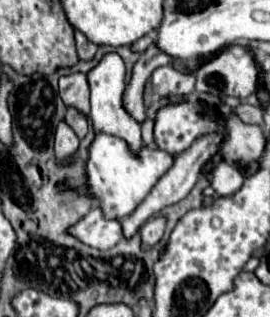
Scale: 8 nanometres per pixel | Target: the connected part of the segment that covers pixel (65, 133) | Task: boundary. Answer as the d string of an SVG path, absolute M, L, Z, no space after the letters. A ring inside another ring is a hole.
M61 121L55 129L55 153L57 159L71 159L71 155L79 147L79 137L73 133L73 129Z

